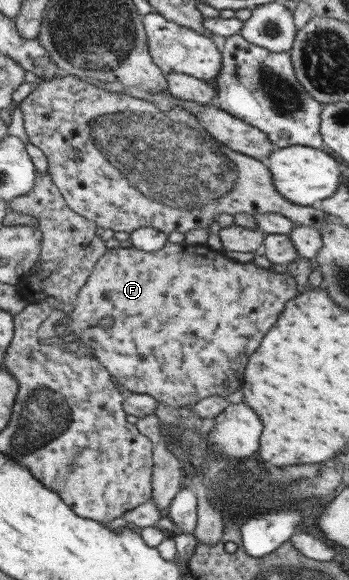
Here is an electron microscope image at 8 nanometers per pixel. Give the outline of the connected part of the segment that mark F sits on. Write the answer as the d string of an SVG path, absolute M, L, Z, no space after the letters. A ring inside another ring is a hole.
M166 241L161 249L151 252L134 249L133 246L109 248L94 264L91 273L78 291L76 303L71 311L71 323L67 325L55 324L51 329L55 331L54 340L77 340L79 345L87 348L87 351L91 350L91 355L94 355L94 358L109 372L109 375L115 377L117 383L127 391L131 391L133 394L150 395L151 399L155 399L156 405L182 408L195 405L201 399L212 395L228 396L239 387L243 371L237 371L237 369L245 367L247 357L257 349L261 337L273 327L273 323L277 321L285 302L296 296L295 291L295 280L289 273L275 273L270 269L256 267L251 262L235 262L226 258L223 253L212 250L206 244L174 244ZM103 316L112 317L113 324L109 328L103 329L99 326L99 320Z

